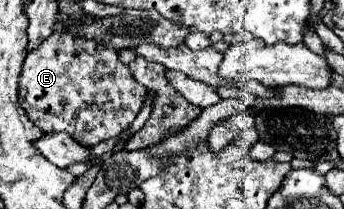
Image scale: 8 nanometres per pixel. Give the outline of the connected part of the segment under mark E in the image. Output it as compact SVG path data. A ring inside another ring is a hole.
M59 25L55 27L49 39L45 39L35 51L31 51L25 57L25 65L19 77L19 99L21 105L25 105L29 119L45 133L55 133L55 131L69 133L85 147L93 147L125 131L137 117L145 101L145 95L147 89L141 83L133 81L129 67L117 59L115 49L97 45L95 41L89 39L75 39L69 33L63 33Z

